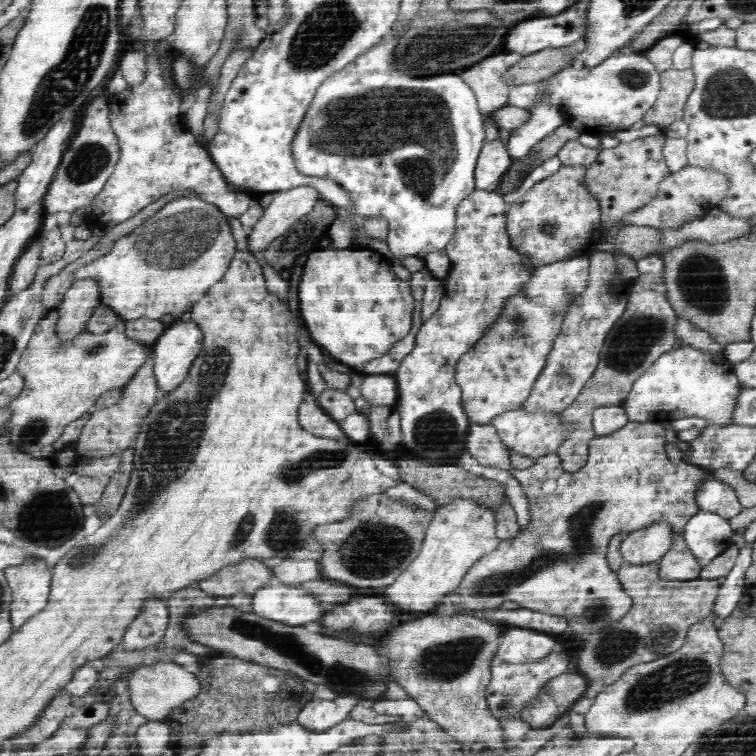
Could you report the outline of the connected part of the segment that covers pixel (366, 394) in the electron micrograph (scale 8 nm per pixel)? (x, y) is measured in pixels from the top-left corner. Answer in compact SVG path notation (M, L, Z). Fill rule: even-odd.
M394 374L363 375L360 396L371 406L393 406L399 396Z

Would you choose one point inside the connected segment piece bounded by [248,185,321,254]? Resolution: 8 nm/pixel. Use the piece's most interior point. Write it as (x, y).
(287, 207)

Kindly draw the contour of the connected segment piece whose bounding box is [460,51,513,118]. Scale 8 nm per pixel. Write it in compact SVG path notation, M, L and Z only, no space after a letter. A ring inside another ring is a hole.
M508 54L487 56L480 64L468 68L460 78L470 86L477 99L477 105L483 118L509 104L510 88L513 84L504 81L504 72L510 68L506 64Z

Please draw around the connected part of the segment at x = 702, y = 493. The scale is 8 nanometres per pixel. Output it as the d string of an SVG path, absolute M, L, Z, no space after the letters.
M706 470L706 480L700 482L700 486L698 486L696 505L701 510L716 512L729 521L734 516L738 516L743 509L736 493L728 484L716 480L708 470Z

